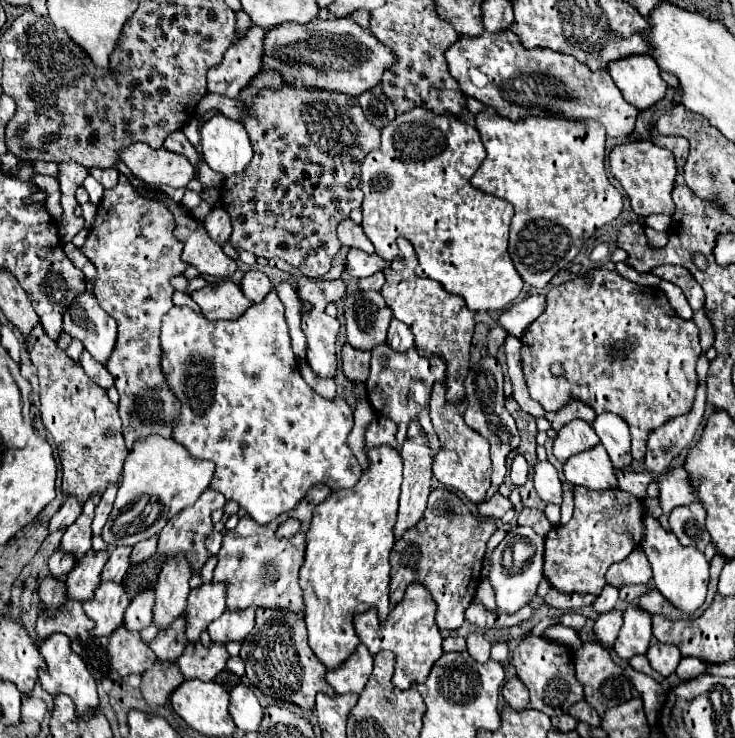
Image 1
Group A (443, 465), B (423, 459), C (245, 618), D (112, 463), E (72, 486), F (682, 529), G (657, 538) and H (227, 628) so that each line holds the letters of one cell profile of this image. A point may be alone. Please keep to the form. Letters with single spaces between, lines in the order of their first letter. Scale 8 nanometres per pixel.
A
B
C H
D E
F
G

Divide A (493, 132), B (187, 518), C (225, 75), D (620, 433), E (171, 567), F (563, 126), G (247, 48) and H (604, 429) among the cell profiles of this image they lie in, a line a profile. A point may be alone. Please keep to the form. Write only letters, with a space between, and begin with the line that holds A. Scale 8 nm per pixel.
A F
B
C G
D H
E

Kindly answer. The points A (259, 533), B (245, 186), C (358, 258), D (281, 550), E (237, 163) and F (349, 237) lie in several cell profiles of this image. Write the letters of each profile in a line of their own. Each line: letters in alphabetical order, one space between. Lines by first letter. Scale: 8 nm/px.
A D
B
C
E
F

